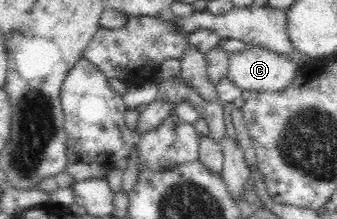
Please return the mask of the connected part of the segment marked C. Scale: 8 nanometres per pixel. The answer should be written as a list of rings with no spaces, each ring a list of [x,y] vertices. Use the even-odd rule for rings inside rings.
[[[249,45],[244,51],[230,54],[228,62],[229,80],[244,91],[281,92],[293,84],[299,66],[288,56],[261,47]]]

